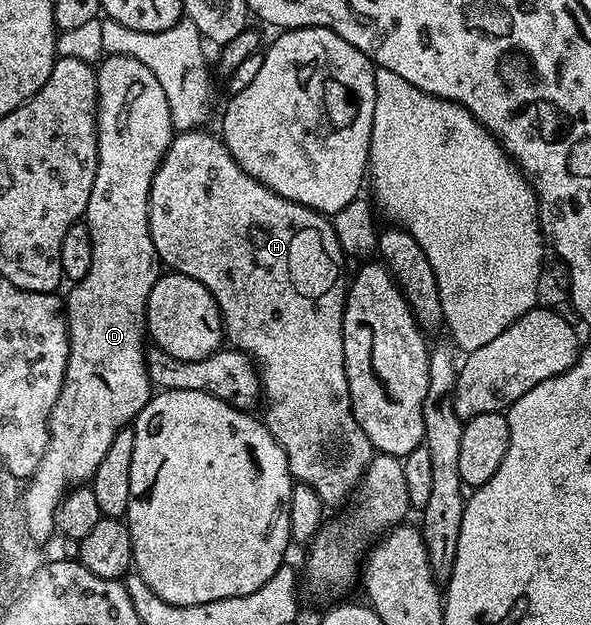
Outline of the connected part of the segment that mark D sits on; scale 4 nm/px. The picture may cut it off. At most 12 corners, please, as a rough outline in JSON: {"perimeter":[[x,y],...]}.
{"perimeter":[[153,71],[95,75],[89,275],[69,359],[22,490],[31,540],[153,396],[161,262],[149,191],[171,145]]}

